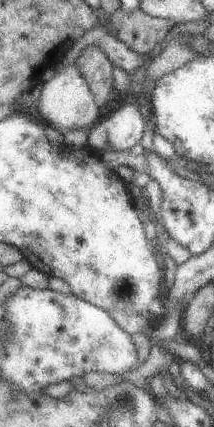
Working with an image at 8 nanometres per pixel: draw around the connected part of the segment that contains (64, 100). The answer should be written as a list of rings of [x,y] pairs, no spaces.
[[[77,62],[66,64],[63,70],[56,72],[55,76],[44,84],[39,104],[32,113],[47,126],[51,126],[63,135],[69,130],[89,129],[100,120],[99,106],[95,104],[91,90],[77,68]]]

